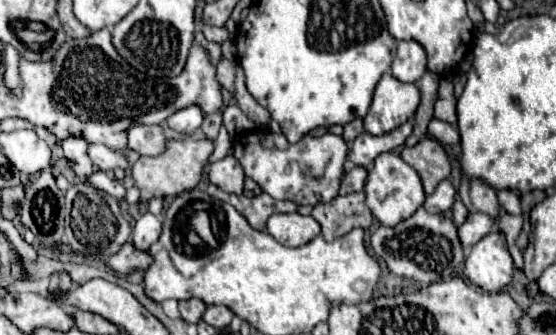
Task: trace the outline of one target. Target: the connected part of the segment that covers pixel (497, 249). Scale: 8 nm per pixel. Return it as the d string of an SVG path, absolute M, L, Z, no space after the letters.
M500 230L486 234L476 242L466 258L464 276L486 292L498 292L510 284L514 274L512 256Z

